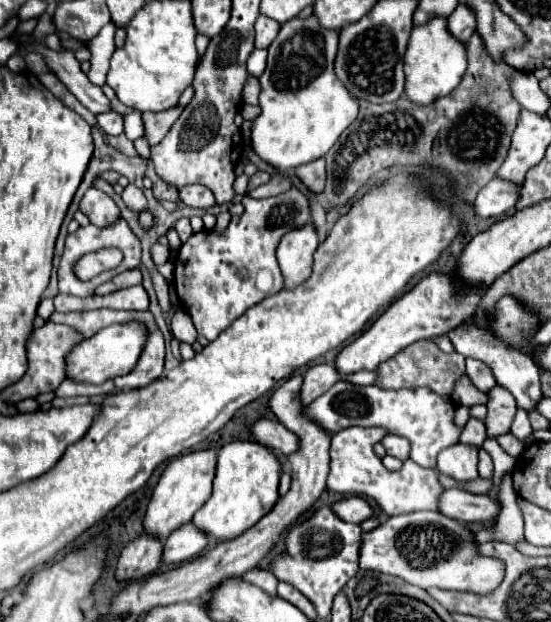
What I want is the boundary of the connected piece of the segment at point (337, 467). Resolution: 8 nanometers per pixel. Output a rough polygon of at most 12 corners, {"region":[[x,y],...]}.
{"region":[[347,427],[331,441],[327,489],[369,497],[387,517],[437,509],[437,471],[389,471],[389,431]]}

